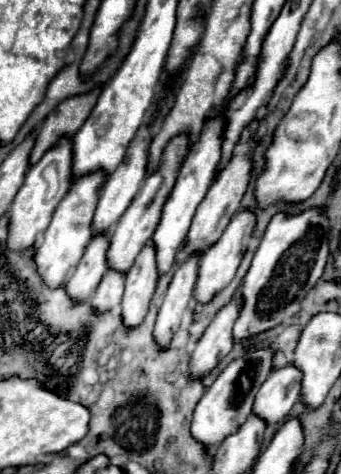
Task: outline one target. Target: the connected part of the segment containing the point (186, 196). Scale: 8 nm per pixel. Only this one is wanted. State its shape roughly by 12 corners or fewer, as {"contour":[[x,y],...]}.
{"contour":[[223,116],[181,164],[153,234],[159,276],[205,198],[221,158]]}

